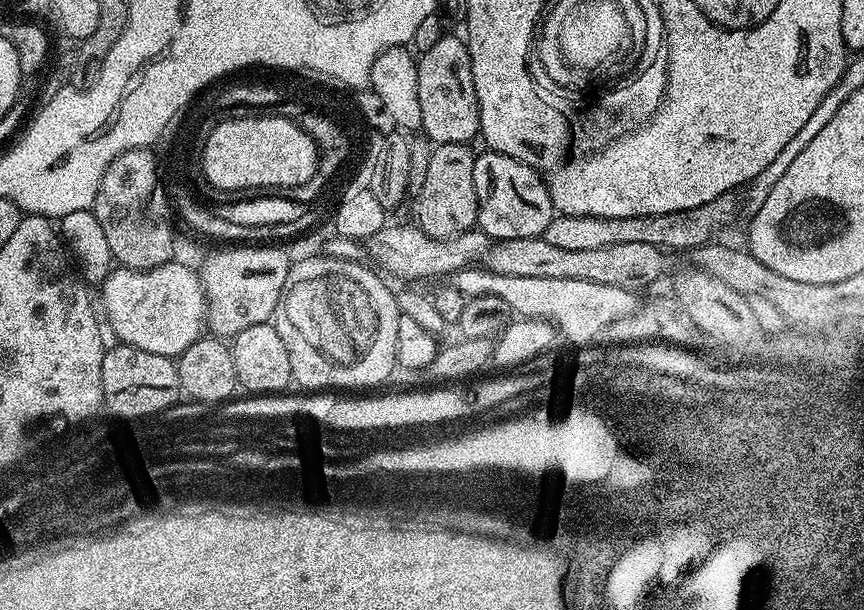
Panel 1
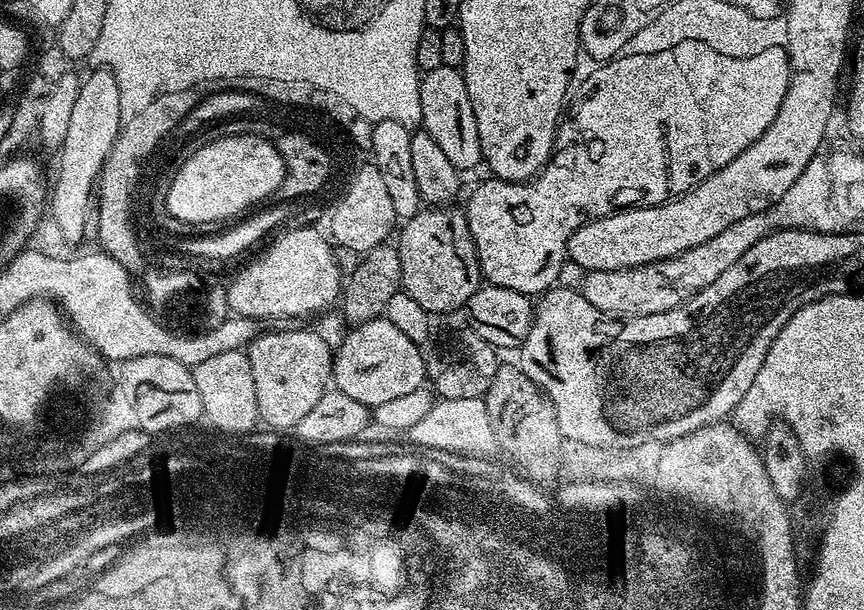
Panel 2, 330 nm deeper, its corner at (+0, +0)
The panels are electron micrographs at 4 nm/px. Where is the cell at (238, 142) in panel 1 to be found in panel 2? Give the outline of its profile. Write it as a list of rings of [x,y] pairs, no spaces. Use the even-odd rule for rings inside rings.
[[[225,134],[193,161],[186,162],[185,167],[177,170],[169,186],[168,210],[180,224],[214,222],[219,225],[223,220],[231,221],[263,205],[267,196],[275,197],[278,186],[282,186],[283,177],[282,154],[273,141],[256,136]]]

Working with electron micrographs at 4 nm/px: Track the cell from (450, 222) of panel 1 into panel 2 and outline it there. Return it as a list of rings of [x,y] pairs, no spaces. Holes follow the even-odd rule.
[[[421,207],[420,212],[403,221],[399,229],[402,291],[430,314],[463,309],[482,284],[476,243],[470,234],[465,209],[456,207]]]

